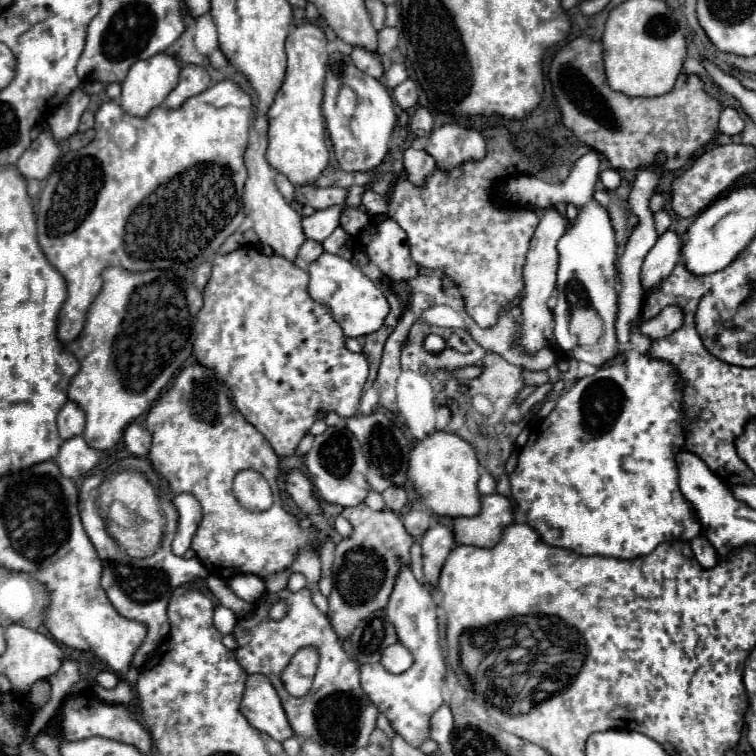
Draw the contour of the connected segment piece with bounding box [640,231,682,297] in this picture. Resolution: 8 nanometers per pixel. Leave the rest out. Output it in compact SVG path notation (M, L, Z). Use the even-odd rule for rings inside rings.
M666 231L664 235L658 237L656 245L646 255L640 273L642 289L646 297L654 289L658 289L658 285L672 273L672 269L680 261L680 249L682 249L682 241L674 231Z

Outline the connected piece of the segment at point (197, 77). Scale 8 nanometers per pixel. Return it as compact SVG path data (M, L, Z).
M186 65L180 71L180 81L178 81L176 89L166 97L164 105L168 109L178 109L186 99L206 91L210 85L212 85L212 81L210 81L210 75L208 75L208 71L204 67Z

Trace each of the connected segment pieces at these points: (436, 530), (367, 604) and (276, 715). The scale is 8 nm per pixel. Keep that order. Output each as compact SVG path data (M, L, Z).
M438 523L424 533L420 545L422 545L422 561L424 561L424 581L436 589L442 565L454 547L452 529Z
M360 503L356 507L346 507L342 515L354 525L354 531L336 545L332 569L334 589L328 595L328 619L340 641L350 639L362 619L386 607L402 563L410 563L408 551L414 543L414 537L408 535L402 519L390 509L372 511L368 505Z
M260 673L248 675L240 711L252 727L256 727L262 733L268 733L280 743L294 737L294 731L290 729L276 689L268 681L268 677L262 677Z

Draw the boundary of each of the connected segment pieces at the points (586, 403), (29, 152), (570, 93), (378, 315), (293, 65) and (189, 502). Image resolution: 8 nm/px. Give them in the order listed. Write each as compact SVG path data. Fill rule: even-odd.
M634 323L632 329L630 329L630 345L632 347L628 349L628 355L622 353L612 363L600 367L598 373L576 381L576 385L558 399L554 411L542 421L540 429L532 435L536 439L530 437L530 441L524 445L524 449L520 453L520 459L518 459L518 467L510 475L512 497L514 497L516 505L518 505L518 509L526 515L526 523L530 527L534 527L538 531L538 535L542 537L542 541L546 541L548 545L564 547L564 549L576 551L580 555L604 555L604 557L618 557L618 559L634 559L634 557L642 557L646 553L652 553L656 549L656 545L660 545L664 541L674 541L678 537L682 541L690 541L696 535L700 535L700 525L698 525L698 521L694 517L694 511L692 511L690 503L684 499L684 495L678 489L676 449L684 447L682 417L686 417L686 413L682 409L684 389L682 389L680 373L678 373L678 369L672 363L668 363L664 359L650 357L652 341L644 333L640 333L638 323Z
M40 133L40 137L36 141L32 141L32 145L18 159L16 169L26 181L30 181L30 179L44 181L50 175L58 155L60 155L60 147L54 143L52 135Z
M578 37L562 47L554 55L548 75L562 111L562 123L572 129L580 141L606 155L618 171L648 169L654 165L658 151L668 155L664 169L680 169L698 147L706 145L718 133L722 105L704 91L700 77L682 73L674 89L666 95L646 99L626 97L608 87L602 45L588 37Z
M322 253L322 257L318 257L310 265L308 273L310 273L308 293L312 295L312 299L330 309L334 321L338 321L346 337L364 337L382 327L390 311L388 301L382 295L382 291L348 259L332 253Z
M314 23L298 25L290 31L286 39L288 69L284 85L280 87L274 105L268 111L270 129L268 129L268 151L266 161L284 173L294 185L312 183L328 165L324 117L322 117L322 93L326 77L326 35Z
M180 493L174 497L174 505L180 513L180 521L178 521L178 531L176 537L172 541L172 551L176 555L184 555L190 549L192 537L202 521L202 507L198 503L196 497L188 495L188 493Z

